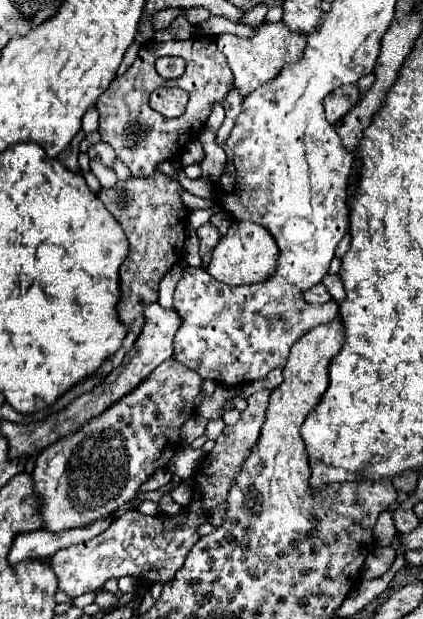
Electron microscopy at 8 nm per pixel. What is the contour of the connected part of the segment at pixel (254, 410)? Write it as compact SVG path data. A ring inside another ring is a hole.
M258 391L250 395L248 407L242 411L240 421L222 431L216 439L214 449L200 463L200 477L194 481L192 501L174 517L166 515L142 515L140 511L124 511L110 529L102 535L56 551L52 555L52 571L58 577L58 589L68 597L75 598L101 588L109 579L130 576L136 577L142 585L156 581L170 581L174 573L182 567L192 545L198 541L196 527L208 521L208 513L228 497L228 489L238 475L242 461L248 457L252 445L258 441L260 427L264 423L270 391Z

